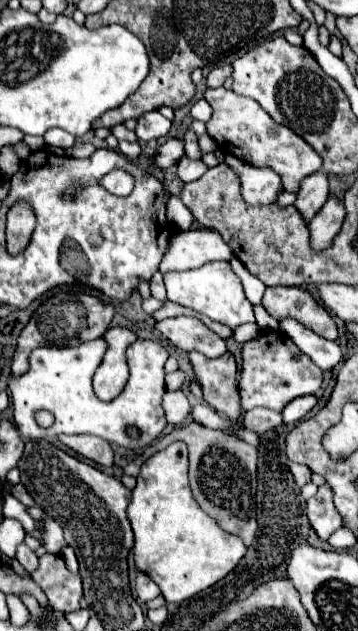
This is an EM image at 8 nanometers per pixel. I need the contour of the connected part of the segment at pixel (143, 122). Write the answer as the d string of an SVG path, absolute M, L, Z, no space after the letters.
M157 110L153 112L145 112L137 118L137 126L135 126L135 134L139 136L139 140L155 140L161 138L169 132L171 128L171 120L163 118Z

